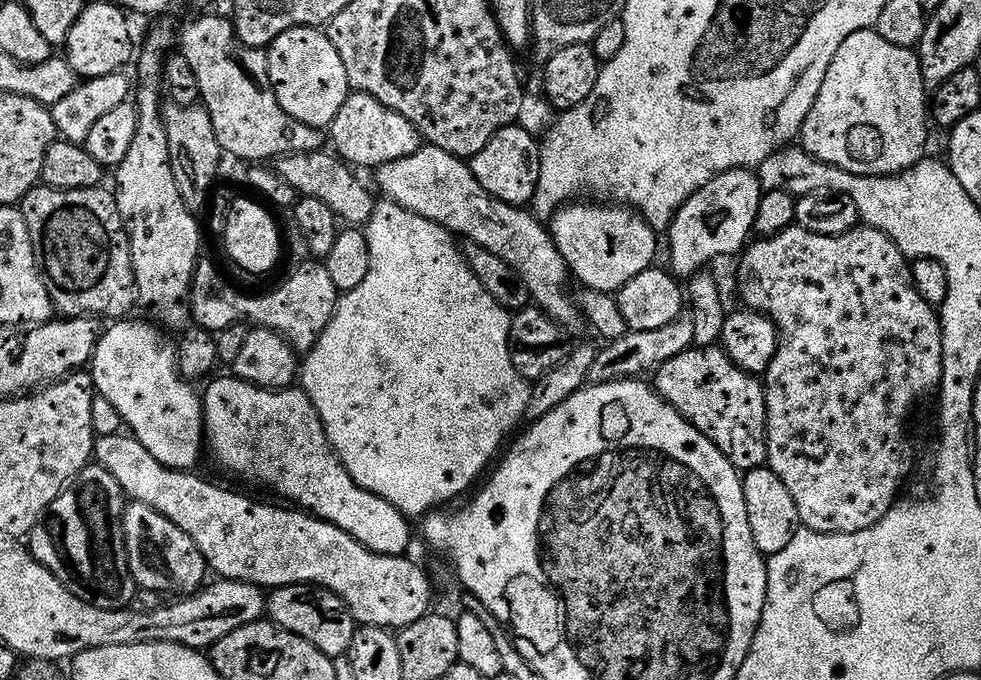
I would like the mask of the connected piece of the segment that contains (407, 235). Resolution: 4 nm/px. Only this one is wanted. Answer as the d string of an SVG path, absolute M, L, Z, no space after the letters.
M383 202L375 205L372 218L366 225L370 266L365 281L356 289L343 293L339 297L336 312L326 330L316 341L316 361L303 361L298 380L302 390L311 398L316 413L319 414L328 440L336 450L336 455L344 461L344 469L354 478L356 484L386 498L386 502L395 505L409 518L424 518L433 510L444 506L447 500L460 496L480 475L485 475L484 467L497 459L496 451L504 440L504 435L519 422L528 408L530 384L518 374L512 364L512 316L508 309L501 307L485 291L479 278L469 270L469 261L463 251L452 248L453 233L433 220L411 212L401 204Z

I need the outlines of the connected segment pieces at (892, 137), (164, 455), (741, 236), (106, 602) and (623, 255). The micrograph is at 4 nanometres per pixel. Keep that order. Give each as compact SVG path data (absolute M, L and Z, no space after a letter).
M863 28L861 32L850 34L850 38L846 38L846 42L842 42L842 46L838 46L838 54L834 54L834 58L830 62L830 70L826 70L826 78L822 82L822 90L818 94L818 98L814 102L814 106L804 123L802 147L804 151L815 156L816 159L822 160L827 164L833 164L842 170L853 172L859 176L896 176L900 172L905 172L907 168L912 168L920 163L926 156L924 147L928 144L930 108L926 103L926 96L924 100L924 92L926 93L926 85L924 76L920 72L919 55L911 48L904 48L902 45L895 45L894 42L887 41L886 38L880 36L872 28Z
M124 318L113 323L116 325L109 332L107 329L96 344L96 352L90 361L95 391L99 395L101 392L116 407L117 414L128 423L127 431L142 442L142 446L146 446L146 450L150 450L150 454L154 454L154 458L158 458L164 467L195 469L195 464L200 460L200 444L202 448L201 397L184 381L187 379L178 367L177 349L172 349L171 342L163 336L165 333L155 323L139 324L132 319Z
M732 168L702 186L702 190L698 190L681 206L670 225L671 271L677 277L691 278L707 269L708 263L719 256L735 257L749 243L748 235L753 235L761 195L760 177L750 168Z
M92 462L65 488L50 509L52 540L56 543L60 564L80 583L73 583L71 592L102 610L117 612L120 608L129 607L138 588L124 545L125 507L125 494L118 478L106 471L103 464Z
M574 202L559 209L550 231L569 271L589 290L619 293L626 282L645 272L657 260L657 231L635 209L616 204L596 206L594 202Z

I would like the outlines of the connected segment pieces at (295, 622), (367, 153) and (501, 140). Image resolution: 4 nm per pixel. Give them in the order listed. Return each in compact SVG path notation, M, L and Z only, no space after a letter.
M287 584L271 589L266 600L266 612L271 623L310 642L322 650L322 654L341 658L340 656L347 657L352 651L358 627L356 619L352 617L348 603L329 588L322 588L319 584Z
M353 91L349 95L342 110L338 110L334 122L330 125L331 132L331 147L335 155L357 169L381 168L384 164L410 158L410 154L414 154L422 147L422 133L412 121L366 92Z
M518 123L498 130L477 156L471 157L470 167L476 181L494 199L504 204L528 206L536 200L536 187L540 181L540 149L537 137L521 128Z

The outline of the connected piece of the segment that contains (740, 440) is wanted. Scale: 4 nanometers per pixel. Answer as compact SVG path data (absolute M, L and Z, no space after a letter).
M693 346L688 348L684 353L678 354L677 357L670 358L670 360L665 362L664 365L660 366L658 371L655 373L654 378L656 378L656 381L654 381L654 387L656 391L659 392L660 397L662 397L663 400L667 400L670 407L676 409L680 415L687 418L688 423L693 424L695 428L700 431L700 433L711 438L711 440L714 441L714 443L716 443L721 450L723 450L726 459L732 463L737 470L739 470L741 473L745 473L749 472L749 470L752 468L765 467L768 459L768 441L766 439L766 433L768 431L768 402L766 399L765 385L761 383L761 381L759 384L759 382L756 381L759 379L757 379L753 373L745 372L744 369L736 365L734 361L730 359L728 353L724 351L723 347L713 346L710 348L698 348Z

